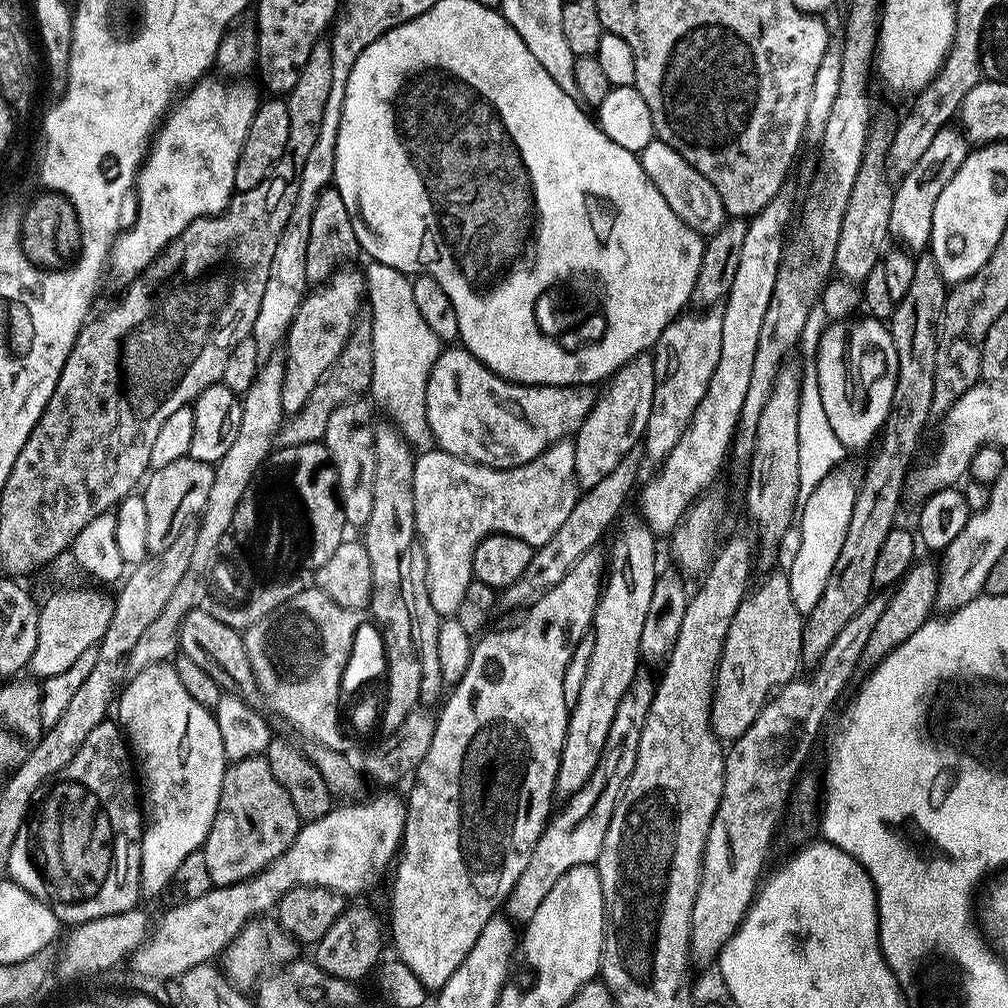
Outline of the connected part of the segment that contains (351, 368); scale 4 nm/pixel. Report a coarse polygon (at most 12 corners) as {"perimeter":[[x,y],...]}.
{"perimeter":[[372,317],[356,318],[342,354],[306,406],[280,425],[284,448],[323,441],[330,414],[374,378]]}

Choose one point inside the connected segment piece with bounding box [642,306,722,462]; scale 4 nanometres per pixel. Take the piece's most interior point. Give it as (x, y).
(686, 353)

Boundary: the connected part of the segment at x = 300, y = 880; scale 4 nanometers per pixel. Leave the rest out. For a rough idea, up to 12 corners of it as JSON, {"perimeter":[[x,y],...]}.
{"perimeter":[[388,790],[301,827],[257,876],[169,907],[131,967],[215,961],[295,888],[360,896],[393,867],[408,805]]}

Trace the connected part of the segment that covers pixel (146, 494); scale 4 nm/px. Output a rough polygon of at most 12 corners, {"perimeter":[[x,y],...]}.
{"perimeter":[[189,455],[147,477],[146,546],[161,556],[204,511],[213,465]]}

